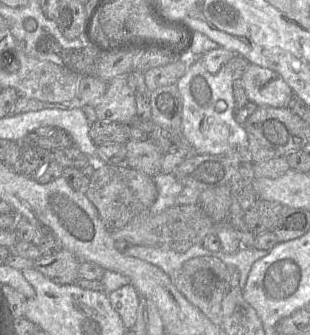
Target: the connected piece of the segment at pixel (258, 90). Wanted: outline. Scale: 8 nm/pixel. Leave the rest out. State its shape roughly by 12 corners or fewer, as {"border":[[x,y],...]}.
{"border":[[251,64],[241,81],[257,107],[287,108],[294,95],[278,73]]}

